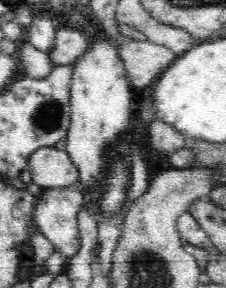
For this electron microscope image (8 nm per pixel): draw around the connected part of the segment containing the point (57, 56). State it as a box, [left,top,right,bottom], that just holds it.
[48,26,91,66]

